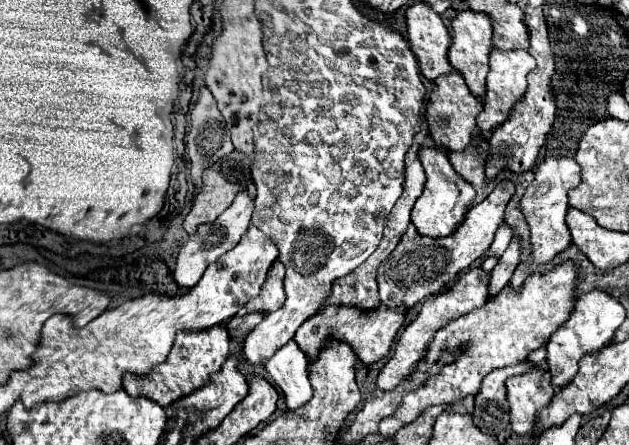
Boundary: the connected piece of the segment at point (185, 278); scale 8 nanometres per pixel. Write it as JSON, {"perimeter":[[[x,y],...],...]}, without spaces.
{"perimeter":[[[240,192],[236,198],[234,198],[234,204],[222,214],[218,216],[218,220],[214,224],[206,224],[206,226],[200,226],[198,232],[190,238],[190,242],[186,242],[182,246],[182,250],[178,252],[178,258],[176,258],[176,268],[172,272],[172,278],[174,282],[180,286],[180,288],[192,288],[198,284],[198,280],[202,278],[206,266],[210,262],[216,262],[222,254],[226,254],[228,250],[232,250],[240,238],[246,234],[248,226],[250,226],[250,218],[252,218],[252,212],[254,212],[254,204],[252,204],[252,198],[248,196],[248,192]]]}

